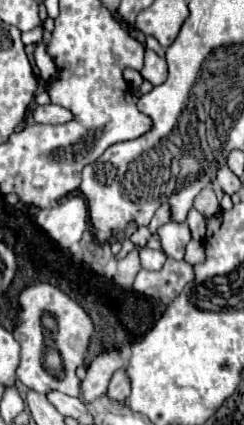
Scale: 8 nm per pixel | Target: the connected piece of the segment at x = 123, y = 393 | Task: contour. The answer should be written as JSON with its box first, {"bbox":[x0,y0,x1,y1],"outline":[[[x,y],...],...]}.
{"bbox":[106,367,130,401],"outline":[[[120,367],[112,379],[110,379],[110,387],[108,387],[108,393],[106,393],[110,399],[116,399],[116,401],[126,401],[126,397],[130,395],[130,381],[128,381],[128,373],[126,373],[126,367]]]}

